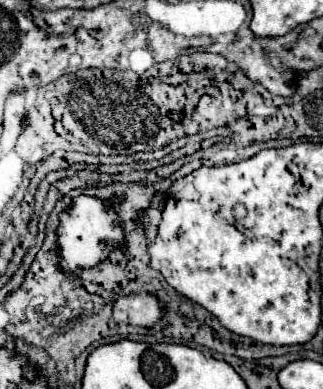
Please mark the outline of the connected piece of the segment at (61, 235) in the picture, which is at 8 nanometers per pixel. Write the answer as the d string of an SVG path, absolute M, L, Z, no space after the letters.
M78 196L74 200L74 206L68 214L60 216L58 226L58 242L60 242L60 254L62 254L62 268L66 272L74 272L76 266L96 266L106 258L106 250L114 246L114 242L122 240L122 228L114 226L116 212L114 208L106 206L102 200L90 198L90 196Z

